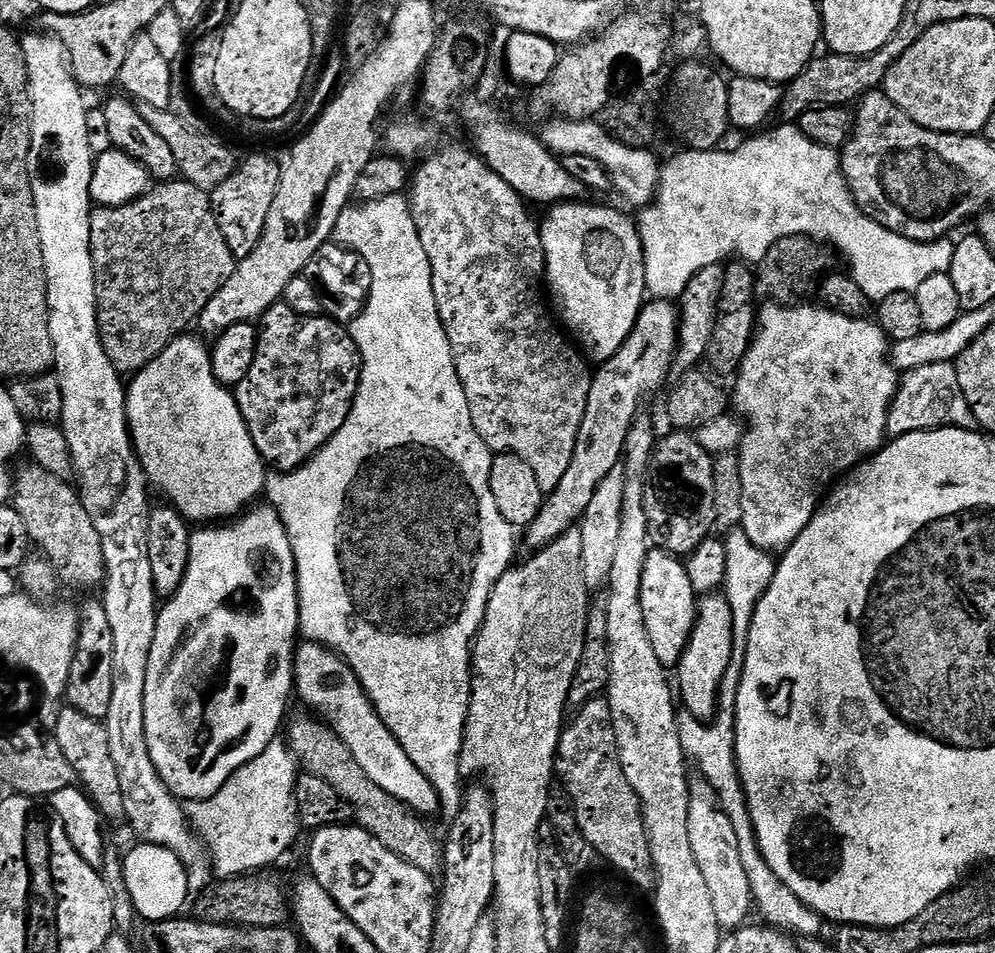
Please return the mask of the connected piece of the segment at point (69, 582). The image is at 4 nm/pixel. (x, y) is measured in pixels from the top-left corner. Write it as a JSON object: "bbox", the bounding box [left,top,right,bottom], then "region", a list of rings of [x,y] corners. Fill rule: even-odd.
{"bbox":[12,464,106,590],"region":[[[29,464],[29,466],[26,466],[22,469],[17,470],[15,473],[15,476],[13,477],[13,499],[12,499],[12,505],[15,511],[19,514],[19,516],[22,518],[23,522],[26,523],[26,530],[29,537],[29,541],[36,547],[41,548],[39,550],[43,557],[49,562],[49,564],[52,566],[53,570],[55,571],[55,574],[59,580],[59,583],[63,587],[70,587],[70,588],[78,588],[80,590],[88,590],[90,588],[101,587],[103,585],[104,579],[106,577],[105,574],[105,555],[102,554],[102,542],[101,538],[98,535],[98,530],[94,528],[94,522],[93,519],[90,518],[90,514],[86,513],[86,508],[84,506],[84,503],[82,503],[79,491],[72,485],[72,487],[68,484],[70,483],[65,477],[56,476],[54,474],[50,474],[49,471],[46,471],[42,469],[42,467],[38,467],[35,464]]]}

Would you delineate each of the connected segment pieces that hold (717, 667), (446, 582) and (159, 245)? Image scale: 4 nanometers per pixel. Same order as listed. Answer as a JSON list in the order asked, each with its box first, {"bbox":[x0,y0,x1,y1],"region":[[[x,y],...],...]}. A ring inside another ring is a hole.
[{"bbox":[674,594,734,722],"region":[[[722,594],[699,597],[696,605],[696,621],[688,639],[680,663],[674,668],[674,684],[678,689],[678,700],[696,722],[708,722],[717,715],[721,703],[720,683],[728,676],[728,667],[734,664],[734,618],[730,602]]]},{"bbox":[264,194,517,822],"region":[[[400,194],[353,203],[342,210],[332,231],[332,240],[357,252],[367,275],[368,272],[372,275],[368,305],[365,303],[361,307],[359,316],[350,325],[352,341],[360,351],[360,385],[356,397],[352,399],[352,409],[342,430],[338,430],[332,441],[301,468],[286,473],[273,471],[264,481],[264,491],[267,499],[272,499],[269,500],[271,507],[282,518],[288,531],[290,546],[294,550],[296,584],[300,588],[300,632],[303,639],[331,648],[351,666],[352,673],[360,679],[364,693],[376,707],[376,713],[382,718],[384,725],[392,731],[402,750],[406,750],[410,762],[414,762],[414,766],[418,766],[418,770],[422,770],[424,777],[434,786],[440,796],[442,816],[445,816],[445,821],[450,822],[458,814],[461,802],[456,797],[456,792],[462,787],[460,751],[464,741],[464,727],[468,721],[468,707],[472,701],[472,645],[480,630],[480,623],[484,620],[496,580],[502,578],[502,574],[513,563],[517,533],[512,524],[502,518],[498,511],[498,502],[494,502],[494,490],[490,490],[494,453],[474,426],[464,387],[456,373],[448,335],[442,326],[438,302],[434,298],[430,258],[426,258],[426,250],[418,238],[411,203]]]},{"bbox":[90,178,238,374],"region":[[[183,178],[149,187],[138,199],[117,208],[92,209],[90,246],[96,275],[96,317],[106,358],[121,374],[141,372],[170,346],[172,340],[189,331],[199,321],[202,310],[226,286],[238,263],[226,246],[211,195]]]}]

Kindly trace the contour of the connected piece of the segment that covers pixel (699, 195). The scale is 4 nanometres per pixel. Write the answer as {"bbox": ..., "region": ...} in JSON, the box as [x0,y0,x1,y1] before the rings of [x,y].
{"bbox":[638,122,956,302],"region":[[[784,122],[779,126],[781,128],[773,132],[753,135],[733,152],[683,150],[669,164],[663,165],[656,195],[651,204],[639,209],[638,215],[640,241],[644,247],[644,287],[649,297],[675,301],[686,290],[690,278],[694,278],[698,270],[706,270],[710,258],[720,262],[725,259],[723,256],[739,257],[741,261],[755,266],[766,258],[774,242],[791,236],[809,236],[825,246],[831,246],[837,253],[840,251],[848,259],[847,271],[852,280],[862,286],[862,294],[866,294],[872,302],[885,300],[890,298],[890,294],[899,292],[915,293],[926,278],[945,274],[951,269],[956,249],[951,239],[919,244],[917,240],[894,234],[873,216],[867,216],[856,204],[840,168],[840,152],[837,149],[818,146],[806,138],[795,123]]]}

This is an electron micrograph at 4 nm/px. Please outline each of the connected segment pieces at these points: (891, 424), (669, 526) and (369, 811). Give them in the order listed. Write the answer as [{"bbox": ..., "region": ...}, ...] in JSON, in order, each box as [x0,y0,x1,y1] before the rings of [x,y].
[{"bbox":[888,363,977,438],"region":[[[955,363],[922,366],[905,371],[888,411],[888,436],[895,438],[911,432],[928,432],[932,428],[977,427],[974,414],[962,394]]]},{"bbox":[644,430,716,558],"region":[[[672,430],[669,433],[665,440],[663,437],[657,443],[656,451],[652,453],[652,460],[648,463],[648,471],[644,482],[644,509],[646,510],[646,522],[648,523],[648,538],[659,551],[668,552],[677,558],[687,558],[691,552],[698,550],[698,546],[702,546],[704,540],[713,535],[716,526],[716,515],[714,514],[714,456],[699,445],[695,435],[684,430]]]},{"bbox":[286,716,443,875],"region":[[[309,716],[310,718],[298,718],[288,728],[286,728],[286,736],[288,732],[288,744],[294,752],[294,757],[303,771],[310,776],[322,778],[324,782],[328,782],[342,799],[351,804],[354,811],[354,818],[357,825],[367,830],[372,837],[378,838],[382,842],[382,846],[386,846],[394,854],[398,854],[404,861],[410,862],[414,866],[418,866],[420,870],[428,875],[435,875],[443,865],[443,853],[441,845],[437,844],[435,838],[424,824],[425,821],[416,815],[412,809],[405,806],[404,803],[398,802],[392,795],[387,794],[380,786],[370,782],[365,770],[354,759],[354,754],[351,754],[349,747],[346,746],[335,731],[333,731],[327,723]]]}]

